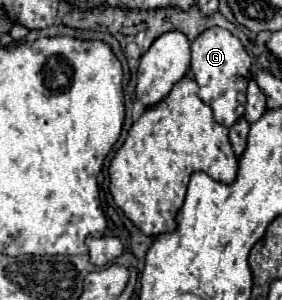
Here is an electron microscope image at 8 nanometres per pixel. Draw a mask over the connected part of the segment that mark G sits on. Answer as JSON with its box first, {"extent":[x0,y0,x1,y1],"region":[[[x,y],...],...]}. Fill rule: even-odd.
{"extent":[190,27,252,129],"region":[[[210,27],[204,33],[200,33],[198,39],[192,43],[190,71],[200,87],[198,95],[204,103],[212,107],[214,121],[224,125],[226,129],[230,129],[234,123],[238,123],[244,117],[248,79],[252,79],[250,67],[252,67],[252,61],[244,45],[228,29]]]}

